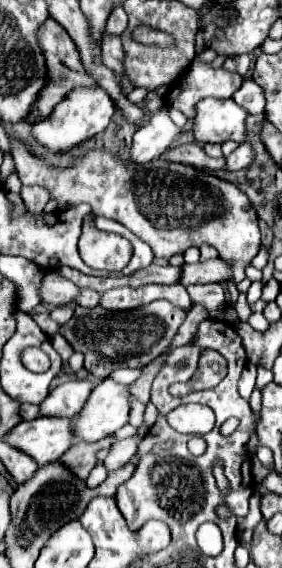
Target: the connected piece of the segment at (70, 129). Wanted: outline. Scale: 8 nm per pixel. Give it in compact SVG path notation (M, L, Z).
M100 86L76 88L52 110L52 114L48 118L32 124L32 140L36 144L44 146L48 150L48 154L52 154L52 156L66 154L72 148L80 146L82 142L90 140L92 136L104 132L112 114L114 114L114 102Z

